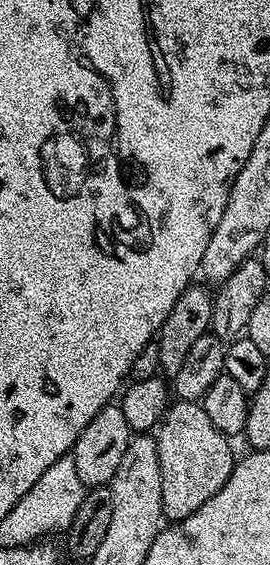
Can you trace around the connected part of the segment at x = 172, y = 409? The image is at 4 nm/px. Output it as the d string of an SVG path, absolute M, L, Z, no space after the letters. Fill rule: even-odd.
M191 399L170 402L155 428L155 438L161 478L161 514L166 520L176 521L198 511L223 489L233 472L235 454L229 448L230 440L211 425L200 402Z

